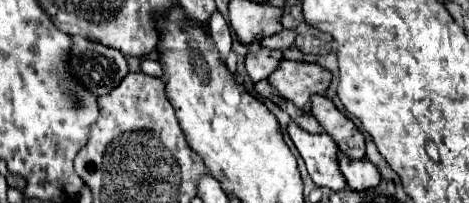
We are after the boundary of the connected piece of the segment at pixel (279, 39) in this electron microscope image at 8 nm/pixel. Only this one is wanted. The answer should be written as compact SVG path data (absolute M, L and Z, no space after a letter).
M281 30L281 32L277 32L277 34L273 34L273 36L265 38L265 40L261 40L259 44L265 46L265 48L269 48L269 50L285 50L285 48L289 48L295 42L295 36L297 36L295 30Z

